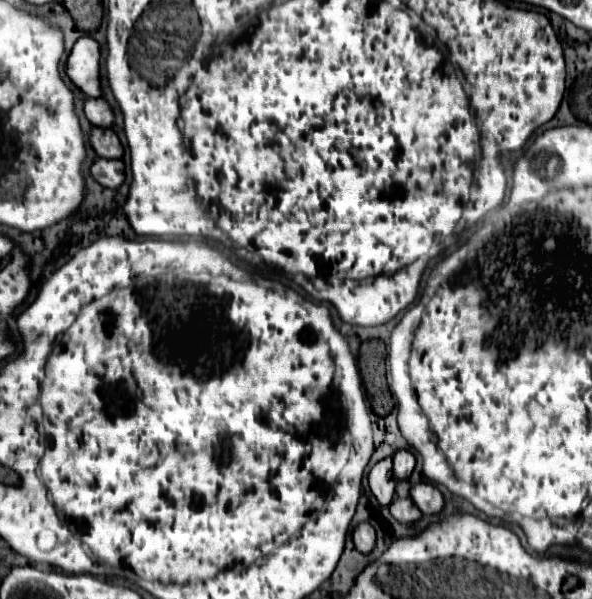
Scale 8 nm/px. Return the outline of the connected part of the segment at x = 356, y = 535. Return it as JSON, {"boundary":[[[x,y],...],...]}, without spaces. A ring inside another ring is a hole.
{"boundary":[[[361,522],[359,526],[355,526],[353,530],[353,542],[355,542],[355,548],[363,554],[369,554],[373,550],[373,544],[375,544],[375,530],[369,522]]]}

